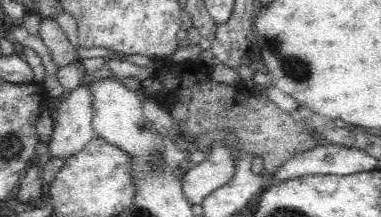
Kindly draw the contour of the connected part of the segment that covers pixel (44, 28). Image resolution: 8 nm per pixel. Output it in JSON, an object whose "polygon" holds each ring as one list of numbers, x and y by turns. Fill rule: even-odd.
{"polygon":[[53,16,43,18,36,33,49,48,52,60,57,67,78,62,76,46,65,37,65,33,59,24,53,20]]}

